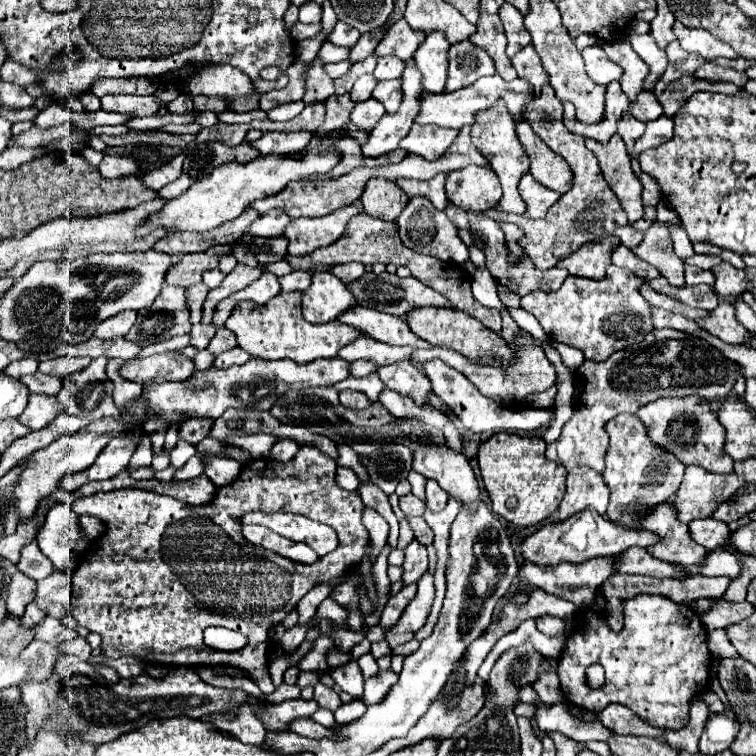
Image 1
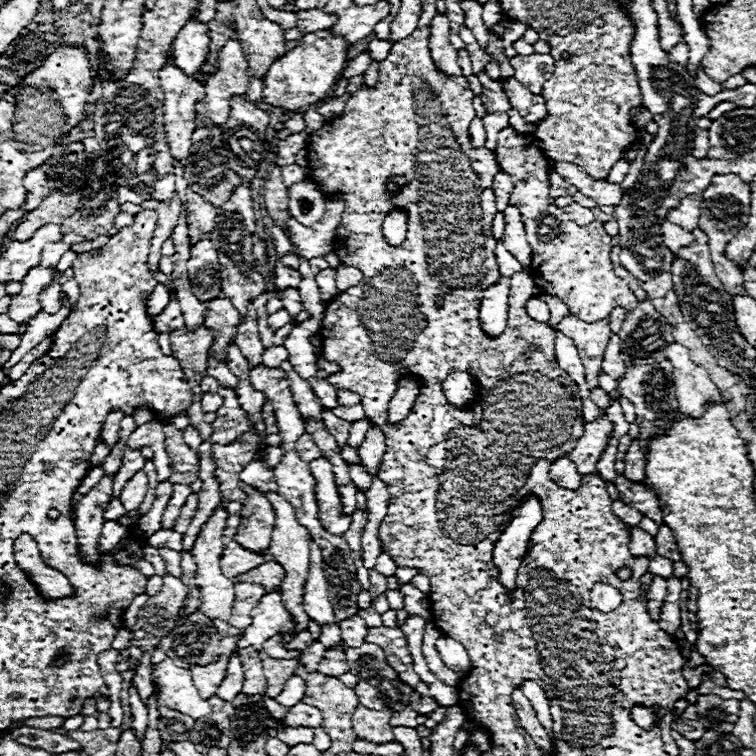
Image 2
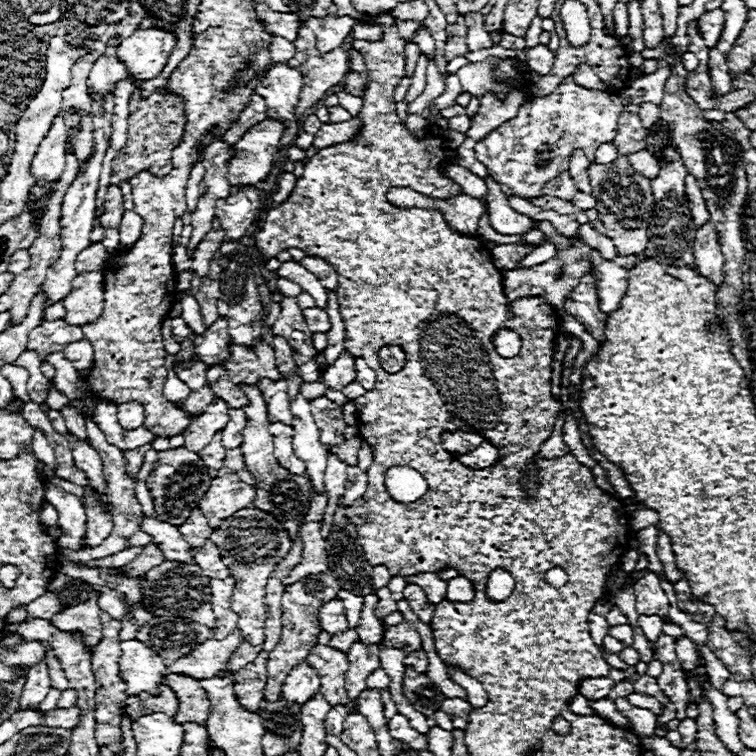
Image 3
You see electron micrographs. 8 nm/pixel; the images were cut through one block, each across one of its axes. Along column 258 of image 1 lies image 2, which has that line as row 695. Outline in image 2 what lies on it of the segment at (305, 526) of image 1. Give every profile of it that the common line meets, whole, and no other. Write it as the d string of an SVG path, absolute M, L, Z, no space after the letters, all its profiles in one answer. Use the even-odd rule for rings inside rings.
M516 688L512 692L512 700L514 700L514 710L516 710L520 726L532 736L532 740L536 740L536 744L540 744L544 754L550 754L552 752L552 740L550 740L546 728L540 724L530 700L522 694L520 688Z

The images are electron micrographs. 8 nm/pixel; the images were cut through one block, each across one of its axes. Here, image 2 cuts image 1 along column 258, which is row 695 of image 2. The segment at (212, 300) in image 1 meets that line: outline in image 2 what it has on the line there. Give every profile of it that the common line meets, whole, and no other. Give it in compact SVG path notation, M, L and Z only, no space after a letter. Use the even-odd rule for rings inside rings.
M263 649L259 651L259 657L266 676L266 696L276 698L282 692L284 682L294 674L298 660L276 660L269 657Z

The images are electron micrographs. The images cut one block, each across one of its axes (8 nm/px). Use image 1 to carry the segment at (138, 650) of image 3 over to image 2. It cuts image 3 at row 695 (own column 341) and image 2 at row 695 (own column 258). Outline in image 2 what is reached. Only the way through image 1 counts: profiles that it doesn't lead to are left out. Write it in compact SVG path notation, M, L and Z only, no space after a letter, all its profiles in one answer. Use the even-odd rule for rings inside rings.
M166 658L160 664L150 664L150 668L152 682L158 686L156 698L162 700L164 706L188 714L194 720L210 712L208 700L202 700L192 684L190 670L176 666L172 658Z

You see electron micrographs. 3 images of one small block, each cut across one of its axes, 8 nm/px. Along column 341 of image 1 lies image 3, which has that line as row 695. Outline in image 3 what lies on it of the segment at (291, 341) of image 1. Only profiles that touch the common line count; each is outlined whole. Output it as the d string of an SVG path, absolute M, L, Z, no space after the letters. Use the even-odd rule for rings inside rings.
M316 644L312 652L308 654L306 662L316 670L316 674L324 680L320 694L328 700L328 704L338 706L342 704L350 714L358 712L358 706L354 700L348 698L346 690L346 672L348 672L348 658L344 652Z

